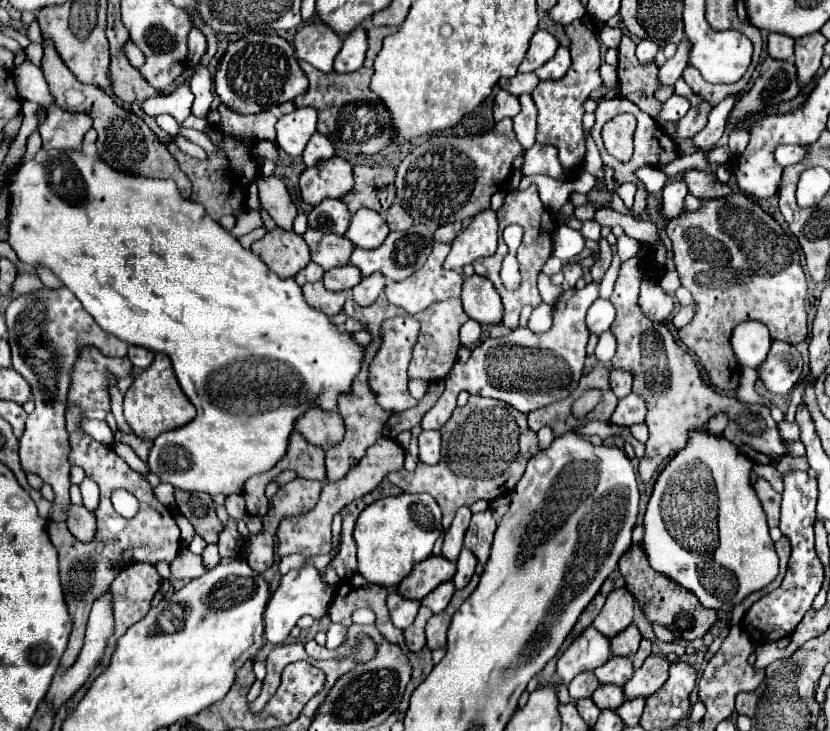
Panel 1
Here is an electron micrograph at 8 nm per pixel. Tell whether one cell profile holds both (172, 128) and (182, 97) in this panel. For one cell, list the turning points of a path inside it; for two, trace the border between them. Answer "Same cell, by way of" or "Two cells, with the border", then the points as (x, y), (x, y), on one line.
Two cells, with the border (155, 117), (159, 114), (170, 114), (178, 123), (181, 124)

